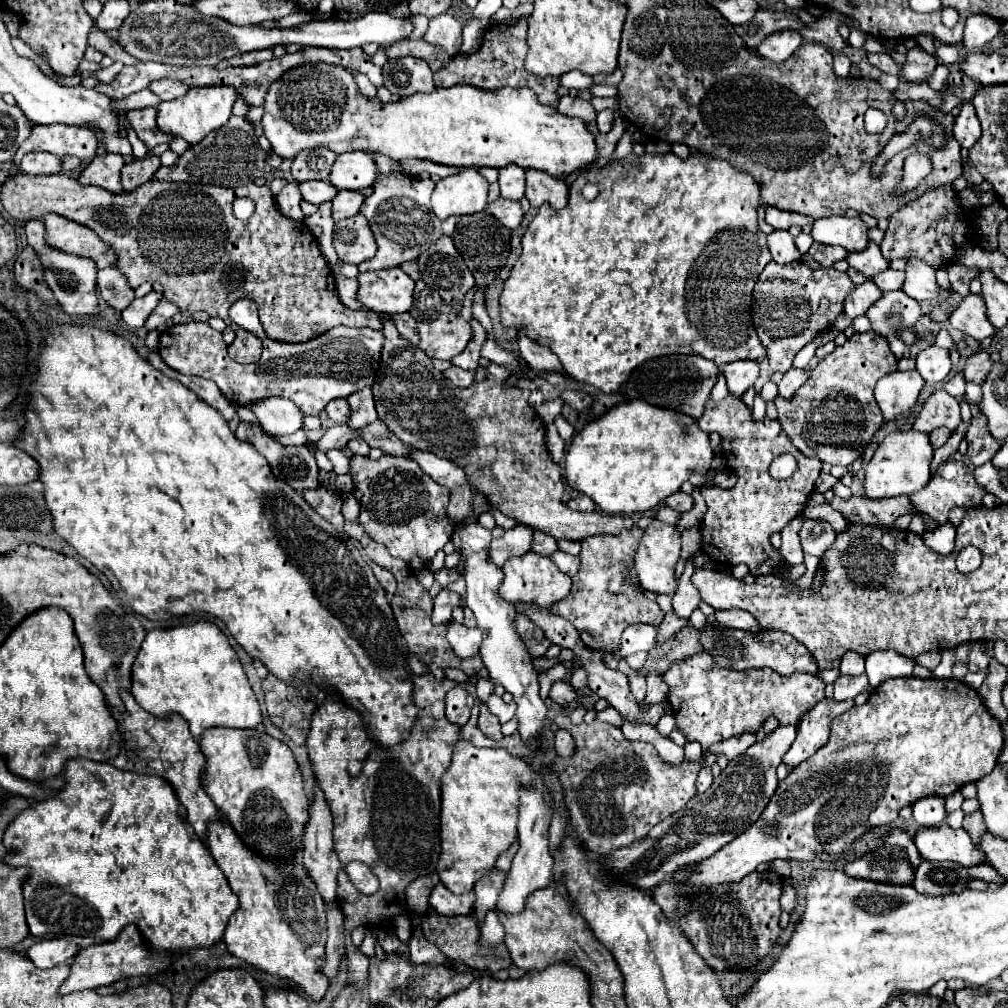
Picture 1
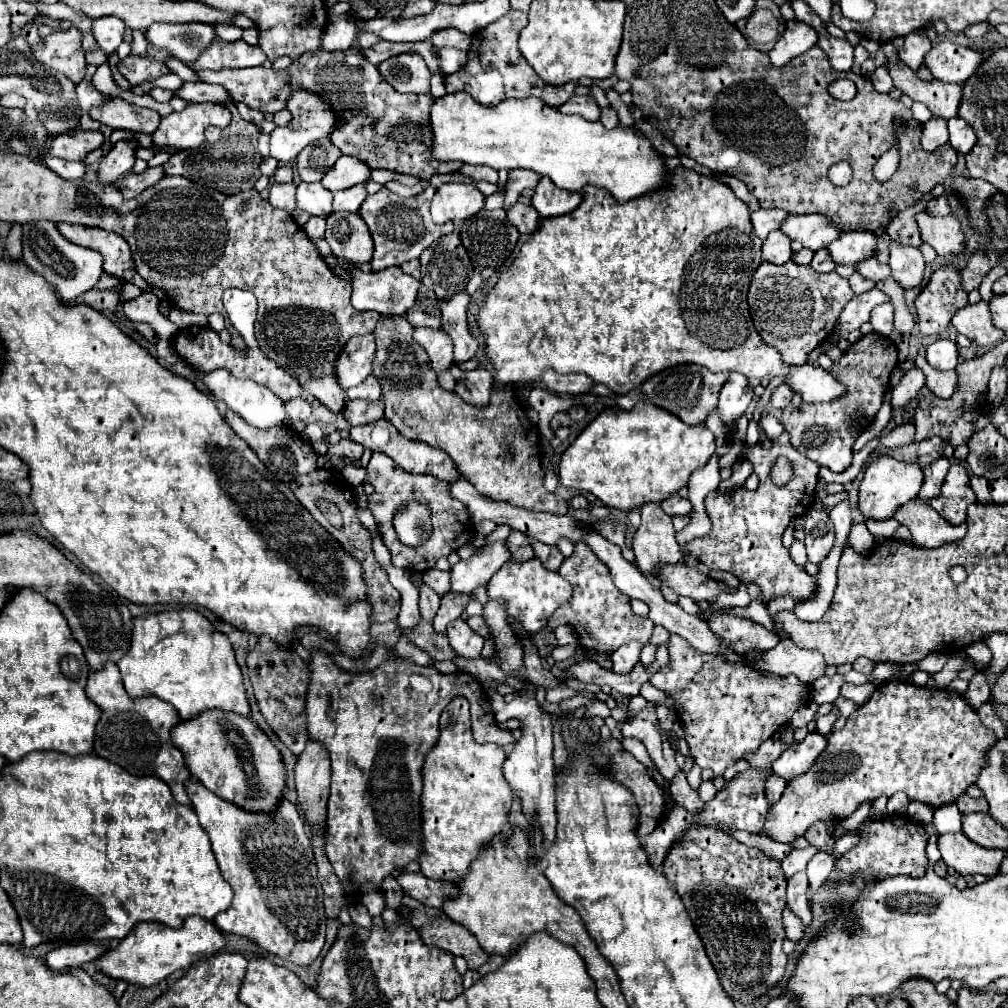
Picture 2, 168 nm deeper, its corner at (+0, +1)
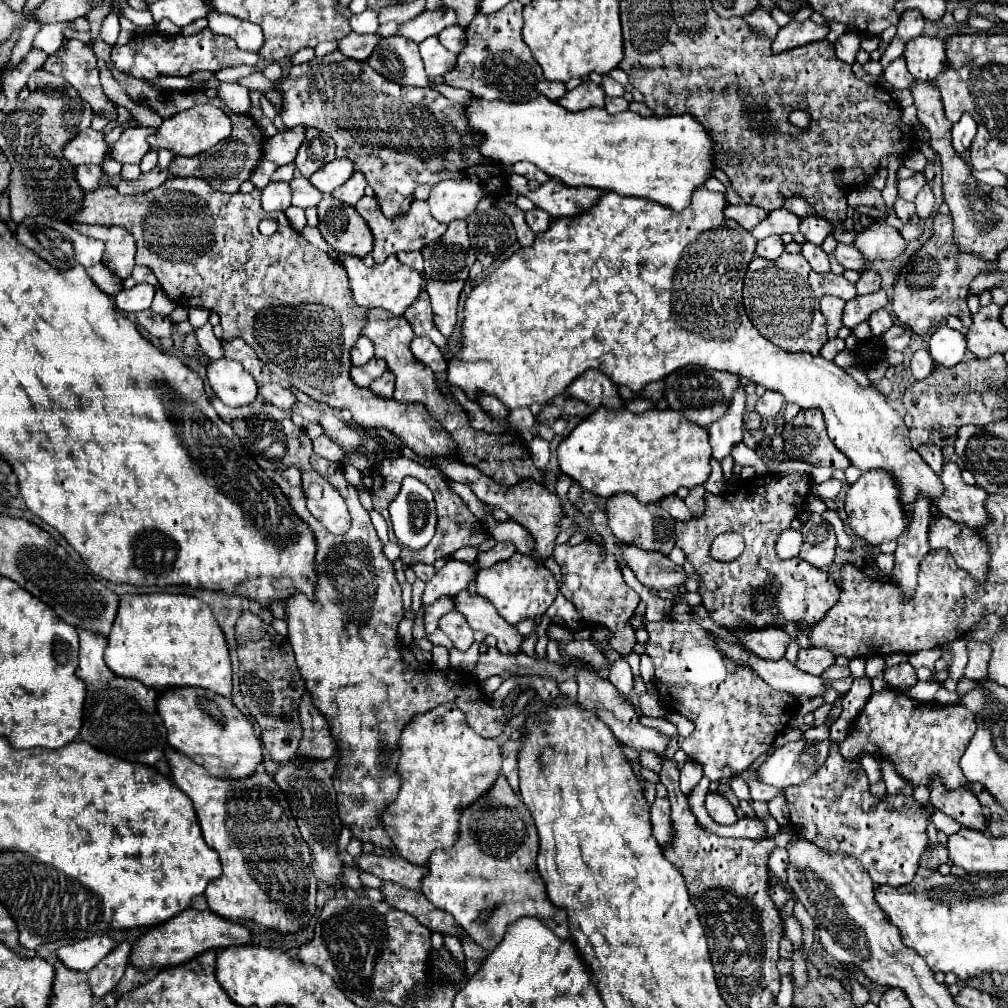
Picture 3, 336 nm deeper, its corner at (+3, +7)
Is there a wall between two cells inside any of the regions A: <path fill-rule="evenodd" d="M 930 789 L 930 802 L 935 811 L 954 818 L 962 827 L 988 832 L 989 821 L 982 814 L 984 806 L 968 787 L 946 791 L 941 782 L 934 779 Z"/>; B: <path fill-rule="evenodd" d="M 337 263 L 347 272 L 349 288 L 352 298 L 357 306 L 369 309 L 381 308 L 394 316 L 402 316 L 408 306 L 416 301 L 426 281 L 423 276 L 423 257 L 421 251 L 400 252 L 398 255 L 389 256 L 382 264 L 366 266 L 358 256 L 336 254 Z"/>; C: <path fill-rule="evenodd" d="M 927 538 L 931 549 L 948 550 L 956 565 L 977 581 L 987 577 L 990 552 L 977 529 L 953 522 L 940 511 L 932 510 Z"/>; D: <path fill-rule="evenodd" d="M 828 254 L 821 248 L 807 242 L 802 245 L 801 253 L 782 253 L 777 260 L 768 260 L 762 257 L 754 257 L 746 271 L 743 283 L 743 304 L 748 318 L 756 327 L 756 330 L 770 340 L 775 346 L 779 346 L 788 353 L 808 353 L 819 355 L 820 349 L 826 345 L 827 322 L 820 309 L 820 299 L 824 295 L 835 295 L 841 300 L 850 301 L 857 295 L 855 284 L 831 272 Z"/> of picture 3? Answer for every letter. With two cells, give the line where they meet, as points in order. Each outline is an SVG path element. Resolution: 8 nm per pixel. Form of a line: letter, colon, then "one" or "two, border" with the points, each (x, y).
A: one
B: two, border (397, 255), (396, 257), (399, 261), (422, 273)
C: one
D: two, border (801, 252), (803, 258), (813, 269), (818, 272), (830, 272)

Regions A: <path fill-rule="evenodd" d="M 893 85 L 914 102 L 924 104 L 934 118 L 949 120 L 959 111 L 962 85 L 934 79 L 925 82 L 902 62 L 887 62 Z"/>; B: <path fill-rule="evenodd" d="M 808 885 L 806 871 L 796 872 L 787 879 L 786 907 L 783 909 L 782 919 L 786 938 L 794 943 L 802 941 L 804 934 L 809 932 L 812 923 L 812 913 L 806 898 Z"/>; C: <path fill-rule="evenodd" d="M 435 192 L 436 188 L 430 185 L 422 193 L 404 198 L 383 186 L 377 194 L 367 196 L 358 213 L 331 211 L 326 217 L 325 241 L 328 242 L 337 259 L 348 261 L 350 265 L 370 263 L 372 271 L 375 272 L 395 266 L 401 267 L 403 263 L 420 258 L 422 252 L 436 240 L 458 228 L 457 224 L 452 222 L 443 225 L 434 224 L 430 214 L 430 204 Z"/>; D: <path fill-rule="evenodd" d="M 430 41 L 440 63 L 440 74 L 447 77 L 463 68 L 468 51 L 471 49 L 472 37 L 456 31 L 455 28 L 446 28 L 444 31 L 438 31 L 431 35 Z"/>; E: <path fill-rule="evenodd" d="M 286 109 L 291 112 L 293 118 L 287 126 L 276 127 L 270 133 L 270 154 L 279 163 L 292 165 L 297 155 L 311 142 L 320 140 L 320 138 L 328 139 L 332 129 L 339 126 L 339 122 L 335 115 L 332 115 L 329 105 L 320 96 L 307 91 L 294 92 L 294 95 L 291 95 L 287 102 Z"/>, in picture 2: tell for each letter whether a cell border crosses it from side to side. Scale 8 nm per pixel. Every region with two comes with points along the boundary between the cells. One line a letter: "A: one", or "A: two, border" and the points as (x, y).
A: one
B: two, border (786, 906), (800, 921), (804, 933)
C: two, border (358, 212), (370, 233), (373, 244), (370, 263)
D: two, border (432, 45), (455, 47), (467, 53)
E: one

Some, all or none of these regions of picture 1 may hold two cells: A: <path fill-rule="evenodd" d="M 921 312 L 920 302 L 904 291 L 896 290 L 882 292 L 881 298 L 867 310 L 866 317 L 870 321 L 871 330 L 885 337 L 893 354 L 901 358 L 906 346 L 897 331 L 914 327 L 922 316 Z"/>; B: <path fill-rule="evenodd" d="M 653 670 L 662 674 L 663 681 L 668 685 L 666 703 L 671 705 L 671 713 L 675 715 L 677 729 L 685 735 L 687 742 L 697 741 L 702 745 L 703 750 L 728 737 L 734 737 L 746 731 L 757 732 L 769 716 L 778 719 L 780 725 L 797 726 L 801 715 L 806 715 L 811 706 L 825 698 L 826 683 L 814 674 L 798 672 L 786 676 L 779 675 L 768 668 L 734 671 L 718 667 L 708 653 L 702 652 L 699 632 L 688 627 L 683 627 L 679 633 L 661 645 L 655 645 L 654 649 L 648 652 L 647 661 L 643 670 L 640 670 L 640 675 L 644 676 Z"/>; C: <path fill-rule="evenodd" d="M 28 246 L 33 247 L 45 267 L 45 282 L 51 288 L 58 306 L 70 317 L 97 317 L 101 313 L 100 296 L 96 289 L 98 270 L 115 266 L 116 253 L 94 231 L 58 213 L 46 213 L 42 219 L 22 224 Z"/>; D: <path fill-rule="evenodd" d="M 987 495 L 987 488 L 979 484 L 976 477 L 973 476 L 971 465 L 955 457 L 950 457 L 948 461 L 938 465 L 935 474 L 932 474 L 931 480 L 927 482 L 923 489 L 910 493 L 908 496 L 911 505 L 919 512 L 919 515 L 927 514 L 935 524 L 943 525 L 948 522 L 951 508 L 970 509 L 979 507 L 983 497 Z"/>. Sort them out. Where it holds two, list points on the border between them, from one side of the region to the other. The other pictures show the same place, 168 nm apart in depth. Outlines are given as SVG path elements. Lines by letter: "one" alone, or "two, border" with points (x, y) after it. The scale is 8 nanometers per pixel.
A: one
B: two, border (701, 652), (695, 652), (684, 659), (673, 662), (662, 674)
C: two, border (42, 219), (45, 230), (44, 241), (49, 246), (69, 254), (88, 258), (98, 269)
D: one

